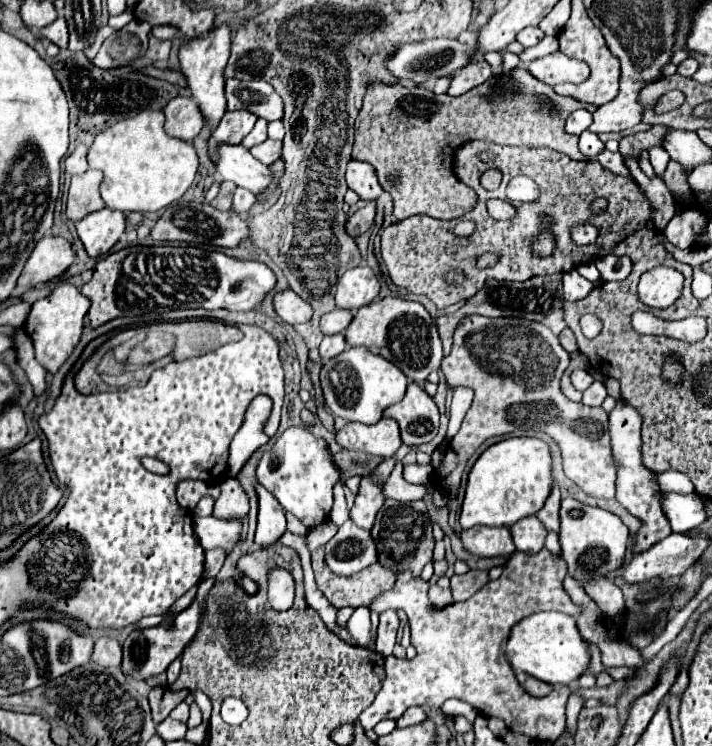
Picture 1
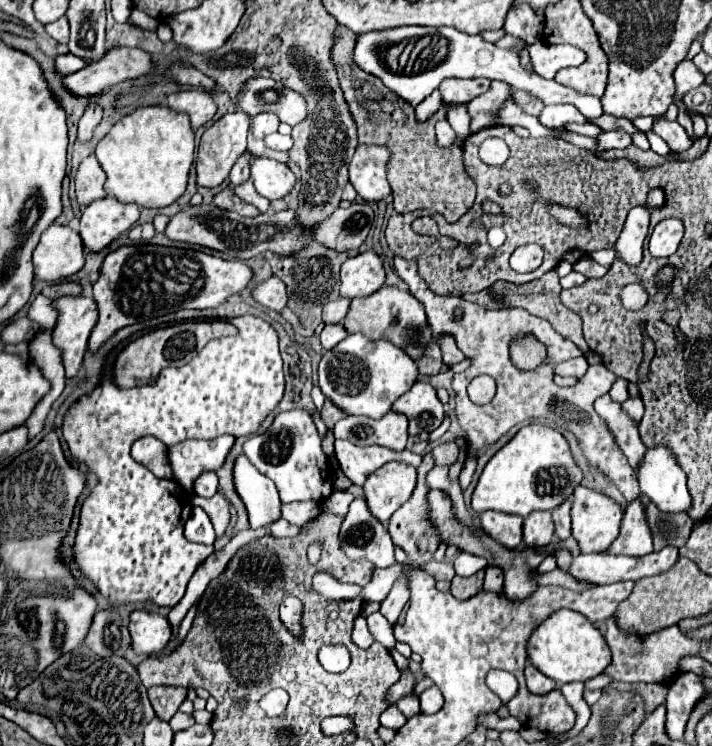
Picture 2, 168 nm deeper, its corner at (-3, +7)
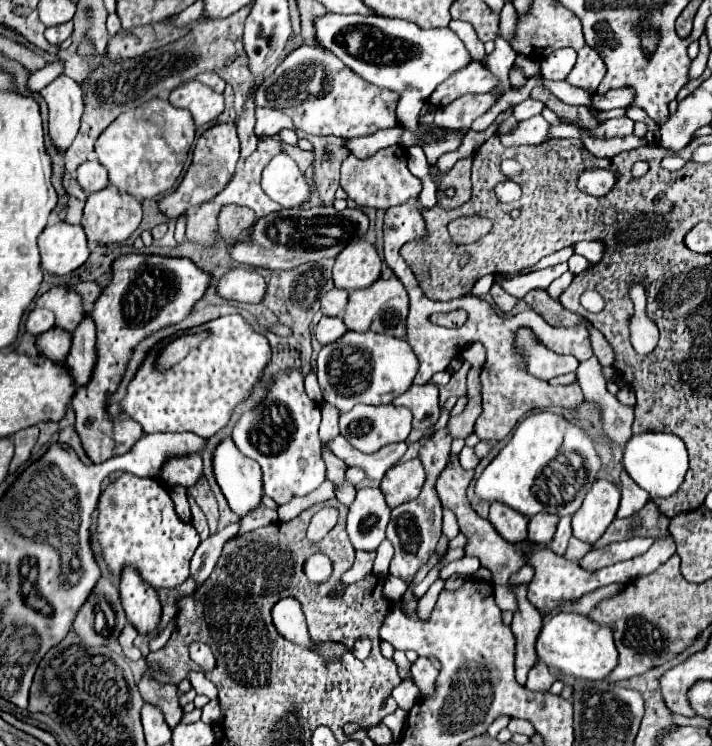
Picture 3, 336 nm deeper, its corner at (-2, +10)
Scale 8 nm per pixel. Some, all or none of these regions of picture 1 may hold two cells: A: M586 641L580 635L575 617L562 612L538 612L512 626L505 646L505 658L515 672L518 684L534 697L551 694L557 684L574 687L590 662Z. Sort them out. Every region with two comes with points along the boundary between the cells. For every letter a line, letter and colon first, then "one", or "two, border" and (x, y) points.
A: two, border (515, 672), (525, 672), (544, 682), (549, 682), (553, 686)

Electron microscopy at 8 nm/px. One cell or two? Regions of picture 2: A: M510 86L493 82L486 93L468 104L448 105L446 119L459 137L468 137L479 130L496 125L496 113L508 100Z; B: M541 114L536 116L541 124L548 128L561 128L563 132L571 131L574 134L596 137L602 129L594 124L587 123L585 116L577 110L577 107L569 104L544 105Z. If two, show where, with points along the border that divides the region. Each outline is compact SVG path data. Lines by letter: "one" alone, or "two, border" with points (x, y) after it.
A: two, border (468, 104), (467, 108), (470, 115), (469, 133)
B: two, border (586, 123), (568, 121), (562, 127), (563, 129)

